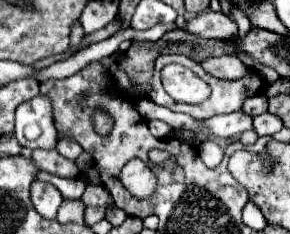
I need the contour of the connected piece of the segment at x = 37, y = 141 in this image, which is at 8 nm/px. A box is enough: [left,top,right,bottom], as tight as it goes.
[16,95,58,149]

